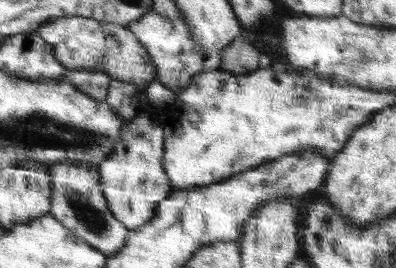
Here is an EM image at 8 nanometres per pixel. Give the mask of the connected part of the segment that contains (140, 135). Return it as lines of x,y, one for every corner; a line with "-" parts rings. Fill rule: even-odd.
145,111
126,123
113,153
98,164
107,206
129,230
144,227
155,216
160,202
174,192
162,165
164,144
164,126
153,121
151,111

